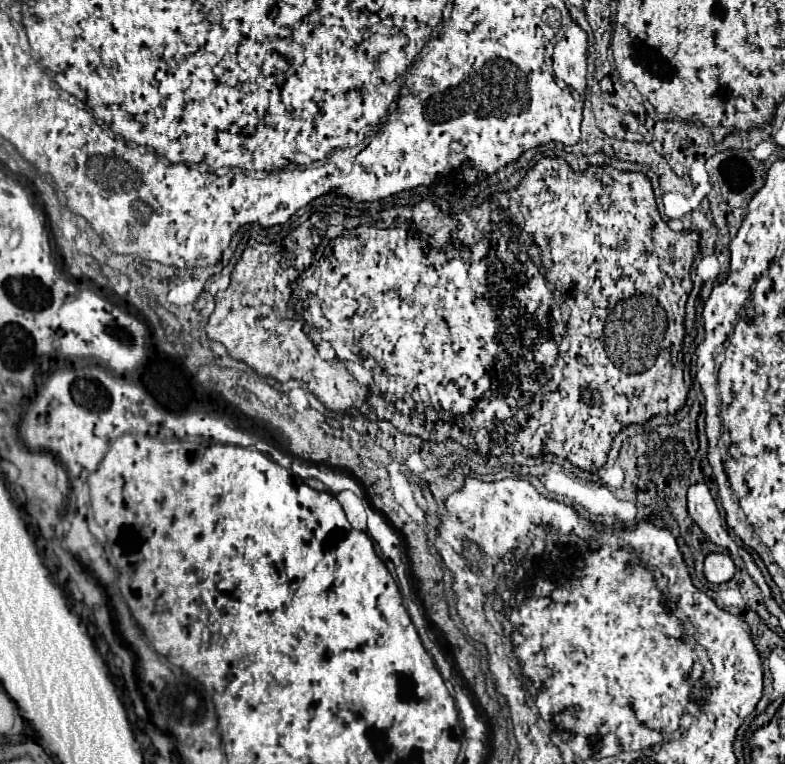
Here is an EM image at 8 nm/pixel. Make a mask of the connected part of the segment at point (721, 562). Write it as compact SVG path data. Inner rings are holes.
M710 553L704 559L704 577L714 585L730 581L734 577L734 571L734 561L724 553Z

